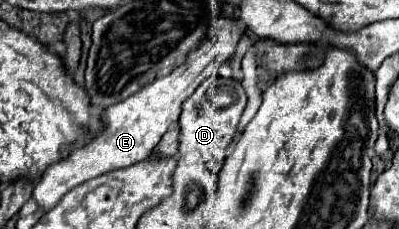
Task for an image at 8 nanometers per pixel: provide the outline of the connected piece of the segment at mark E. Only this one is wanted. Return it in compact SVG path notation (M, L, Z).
M225 16L215 18L203 42L195 50L191 50L185 62L173 68L169 76L157 78L155 82L143 86L137 94L131 94L129 98L105 108L103 112L105 130L97 138L93 138L87 146L75 150L67 160L49 166L49 170L45 170L45 174L35 184L33 198L39 202L39 208L51 210L75 186L95 176L101 176L105 172L127 168L131 164L145 160L153 152L153 148L159 144L167 128L179 120L181 104L195 92L195 88L205 78L213 76L219 70L219 66L233 56L243 32L245 28L239 22L239 18L225 18Z

